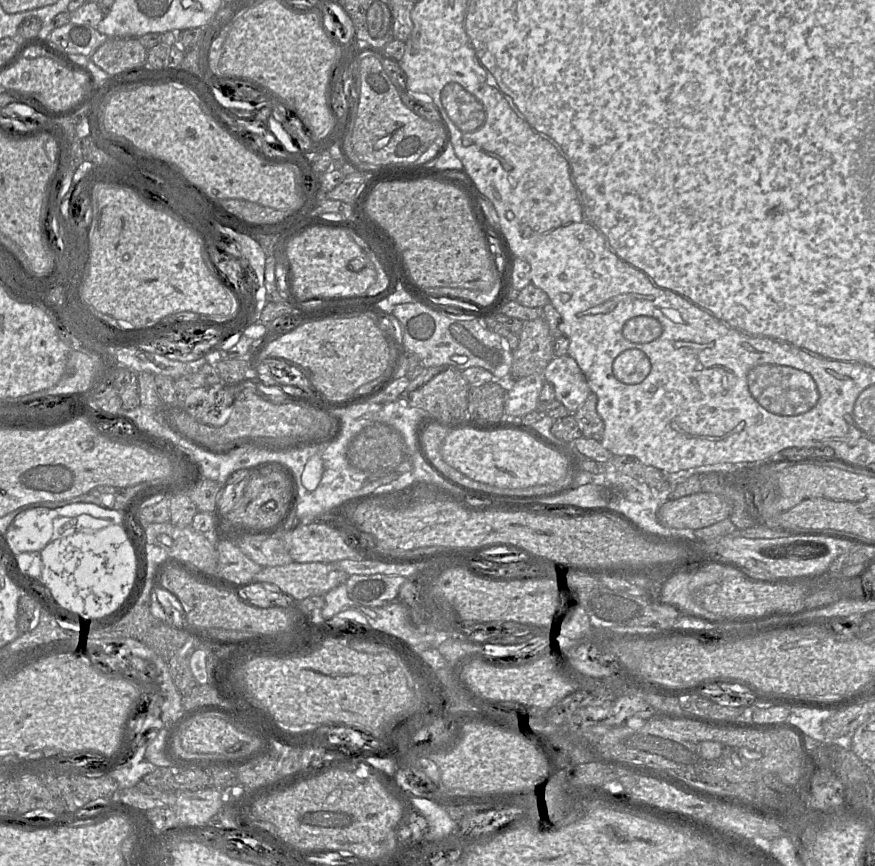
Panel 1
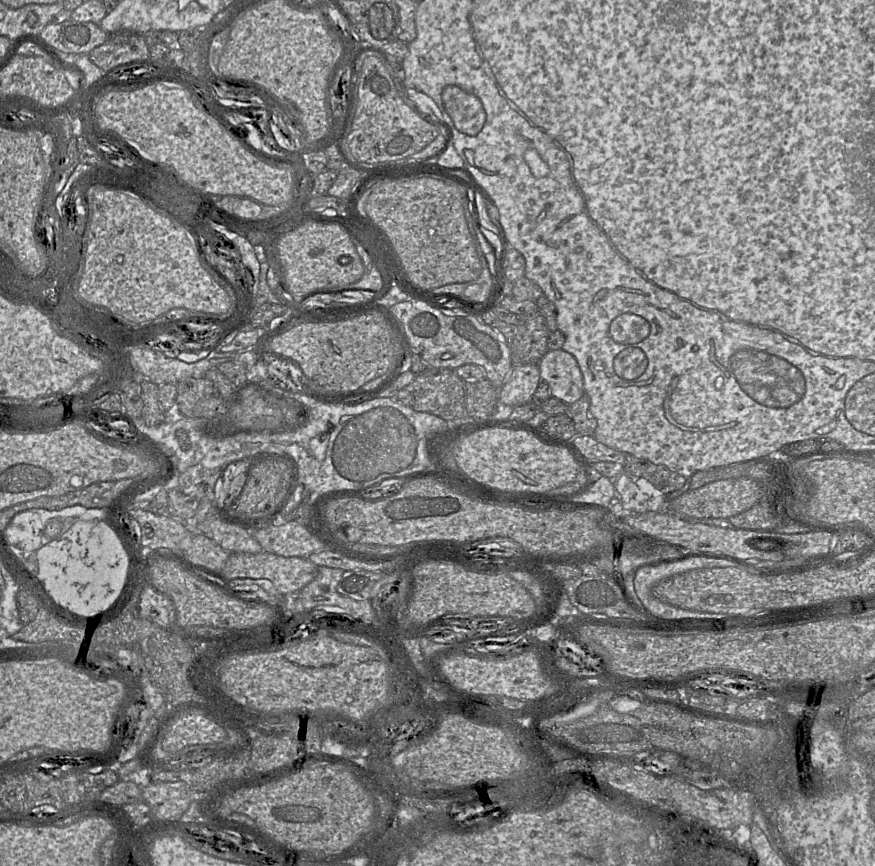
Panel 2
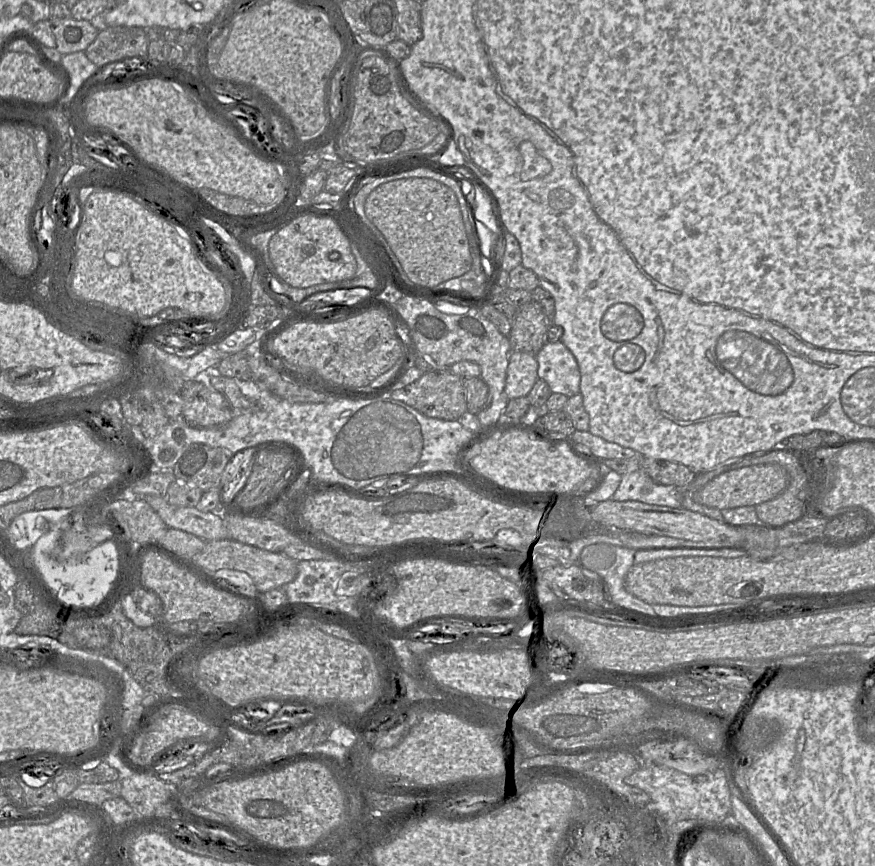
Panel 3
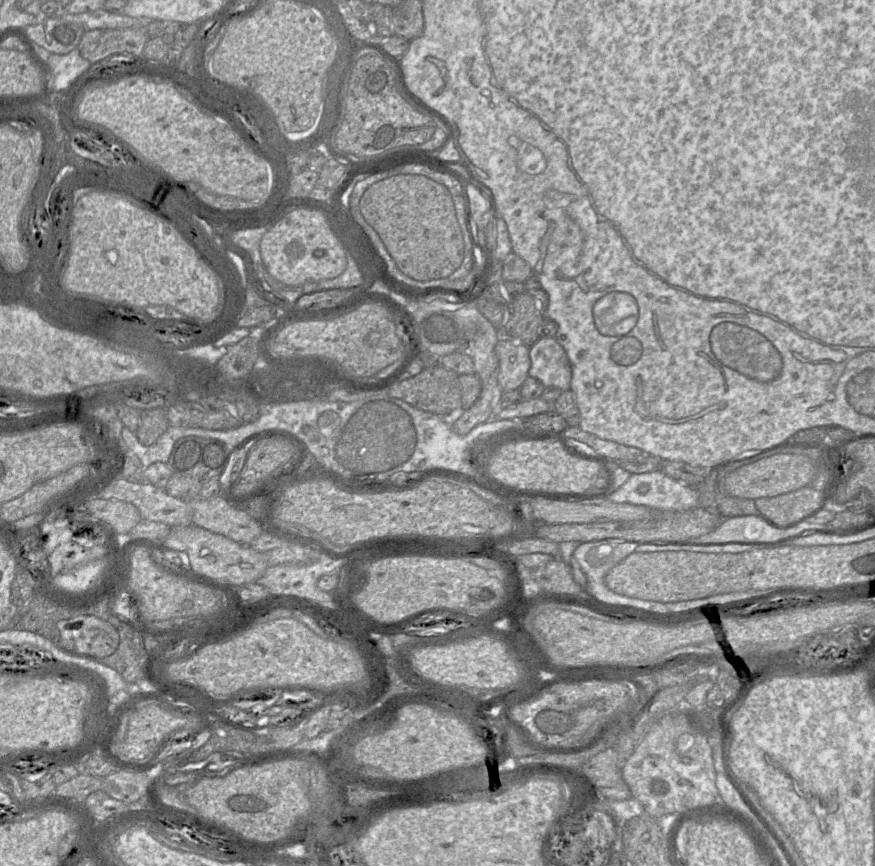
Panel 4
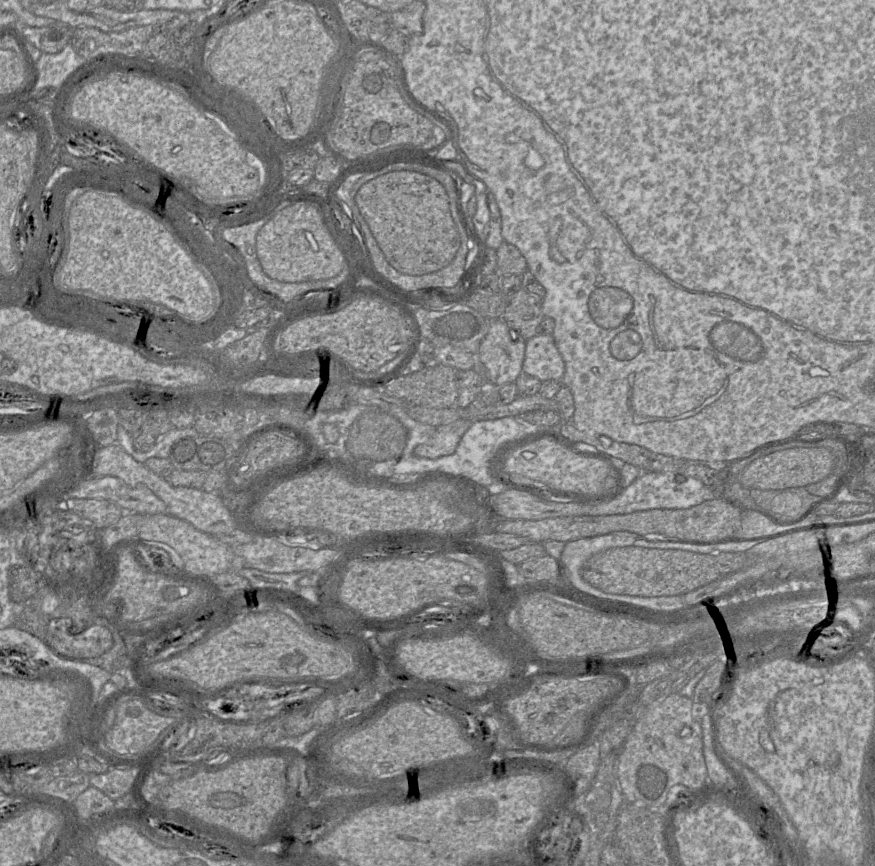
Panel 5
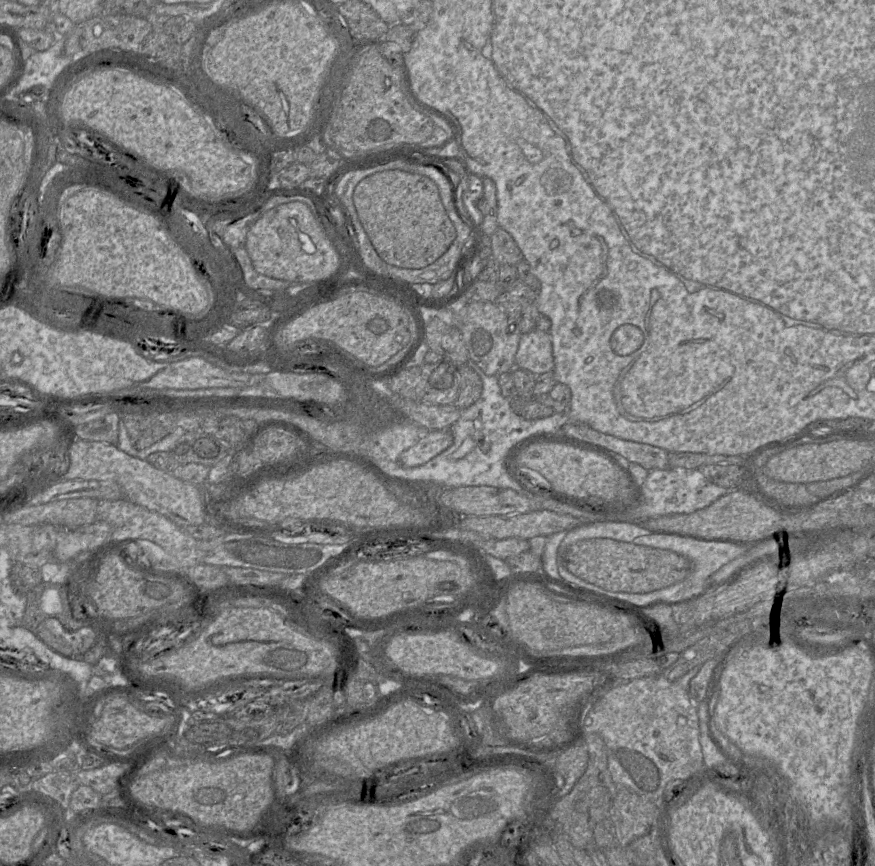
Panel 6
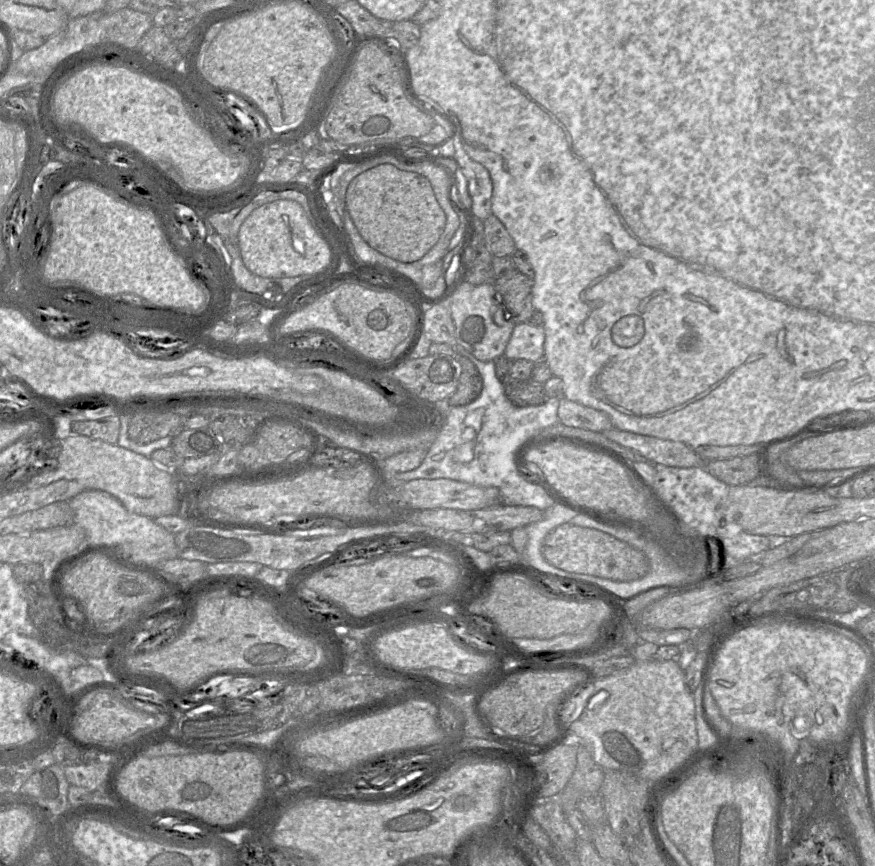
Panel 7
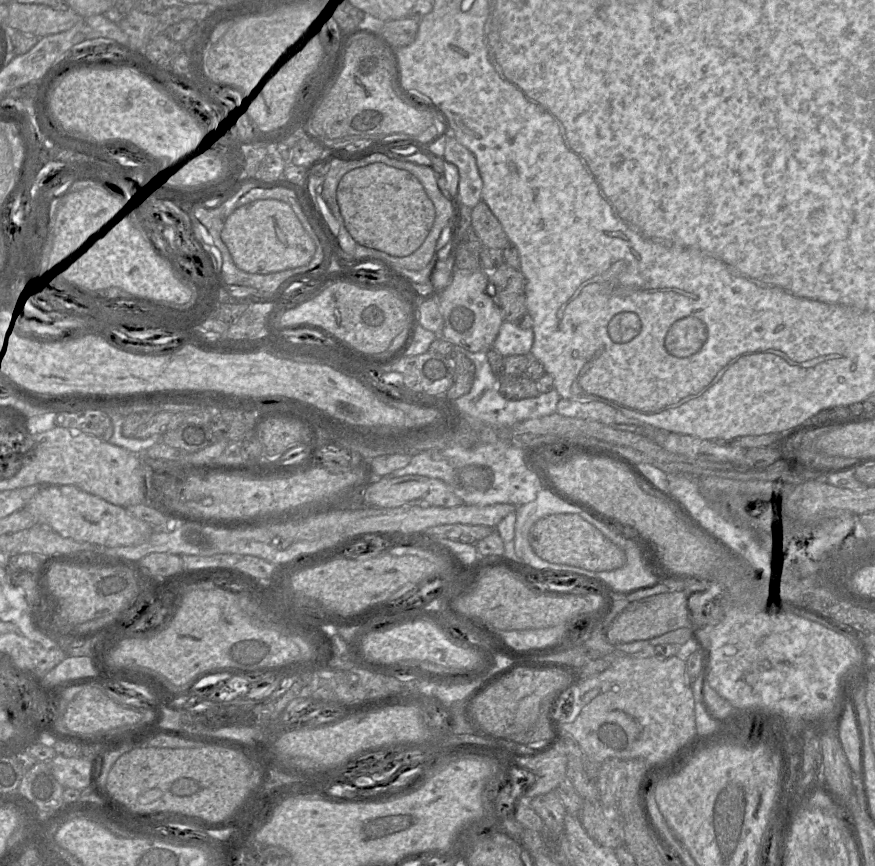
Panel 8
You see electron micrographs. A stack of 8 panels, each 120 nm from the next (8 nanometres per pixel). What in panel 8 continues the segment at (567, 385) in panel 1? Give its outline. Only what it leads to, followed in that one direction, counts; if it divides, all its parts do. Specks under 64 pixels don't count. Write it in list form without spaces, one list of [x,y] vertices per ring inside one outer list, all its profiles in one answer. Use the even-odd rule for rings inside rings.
[[[503,321],[492,347],[503,357],[529,355],[533,340],[532,329],[521,329],[514,322]]]

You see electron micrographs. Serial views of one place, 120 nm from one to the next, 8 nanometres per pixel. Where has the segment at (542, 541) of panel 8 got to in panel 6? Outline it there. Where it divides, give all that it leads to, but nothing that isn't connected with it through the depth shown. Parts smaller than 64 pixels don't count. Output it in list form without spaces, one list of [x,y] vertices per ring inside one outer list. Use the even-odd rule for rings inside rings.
[[[607,538],[578,541],[562,552],[562,564],[576,577],[605,590],[648,593],[682,581],[693,571],[693,562],[672,550],[657,550]]]

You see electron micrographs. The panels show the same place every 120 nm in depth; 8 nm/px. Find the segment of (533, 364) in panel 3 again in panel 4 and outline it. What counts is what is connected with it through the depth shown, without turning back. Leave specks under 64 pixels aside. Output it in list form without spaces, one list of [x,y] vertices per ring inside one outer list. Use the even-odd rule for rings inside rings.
[[[501,335],[496,345],[498,382],[504,391],[519,390],[529,376],[530,347]]]

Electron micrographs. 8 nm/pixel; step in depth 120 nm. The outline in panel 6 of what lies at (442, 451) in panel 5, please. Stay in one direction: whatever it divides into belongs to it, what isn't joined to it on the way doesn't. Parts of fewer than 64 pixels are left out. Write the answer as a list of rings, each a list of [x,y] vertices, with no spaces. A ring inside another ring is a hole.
[[[451,429],[424,430],[416,444],[404,450],[399,463],[405,467],[415,467],[446,450],[453,443]]]

